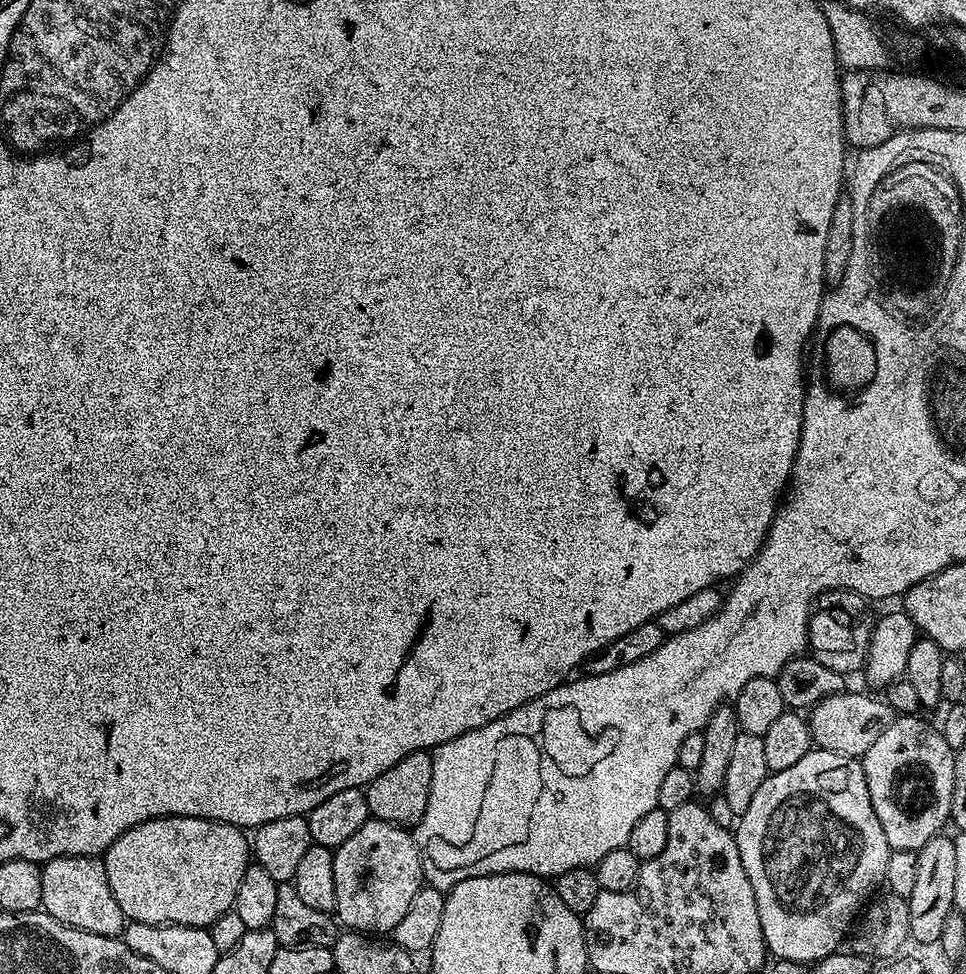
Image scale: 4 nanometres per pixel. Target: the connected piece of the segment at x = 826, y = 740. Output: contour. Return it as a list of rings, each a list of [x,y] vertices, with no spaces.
[[[843,690],[832,696],[822,698],[810,708],[806,719],[816,748],[834,754],[863,758],[866,750],[874,746],[874,741],[890,726],[894,719],[894,711],[884,698],[875,700],[864,692]]]

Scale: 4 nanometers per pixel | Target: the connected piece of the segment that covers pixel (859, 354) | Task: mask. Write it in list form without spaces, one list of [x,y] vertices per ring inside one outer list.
[[[832,320],[832,324],[822,326],[817,323],[814,335],[810,340],[810,363],[806,368],[806,388],[824,388],[828,396],[835,400],[844,400],[844,404],[856,404],[872,384],[876,384],[876,376],[880,376],[880,352],[876,352],[876,340],[872,332],[862,326],[862,322],[853,320]]]

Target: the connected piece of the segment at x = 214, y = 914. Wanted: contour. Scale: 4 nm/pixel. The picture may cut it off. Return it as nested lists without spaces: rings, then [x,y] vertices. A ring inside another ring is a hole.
[[[159,816],[141,824],[133,824],[132,828],[123,832],[102,856],[106,866],[108,885],[118,906],[122,906],[122,914],[129,921],[137,920],[147,924],[181,924],[195,928],[208,928],[218,918],[222,918],[222,914],[233,911],[234,905],[237,903],[238,886],[242,882],[242,874],[246,874],[250,863],[250,840],[248,836],[247,838],[244,836],[247,835],[232,824],[223,824],[217,820],[207,820],[206,818],[190,818],[189,816]]]

